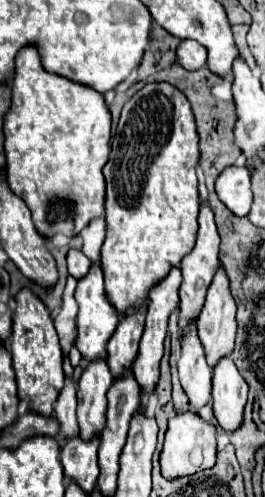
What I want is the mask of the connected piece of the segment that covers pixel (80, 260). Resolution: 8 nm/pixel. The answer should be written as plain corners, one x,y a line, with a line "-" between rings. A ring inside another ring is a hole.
71,249
67,255
67,265
69,265
69,273
79,281
83,279
83,275
87,275
87,271
91,269
91,261
83,255
83,251

